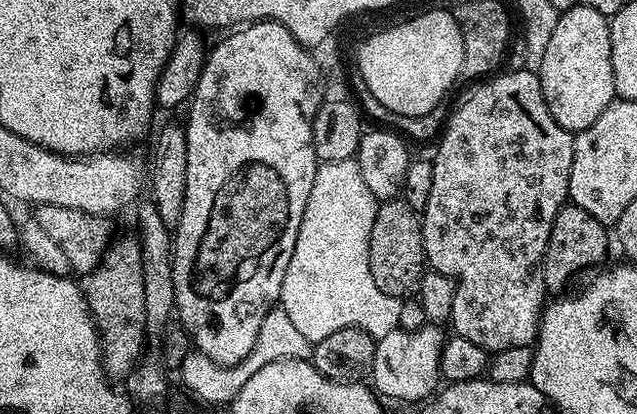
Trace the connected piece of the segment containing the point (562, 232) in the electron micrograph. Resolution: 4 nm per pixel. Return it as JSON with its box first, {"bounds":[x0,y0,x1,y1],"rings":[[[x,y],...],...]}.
{"bounds":[543,202,611,294],"rings":[[[572,202],[555,214],[555,222],[551,226],[551,238],[547,238],[547,250],[543,258],[543,278],[545,279],[545,291],[549,294],[561,294],[565,288],[584,268],[596,269],[606,263],[605,255],[609,252],[609,240],[611,244],[611,232],[604,224],[600,224],[587,210],[575,206]]]}

